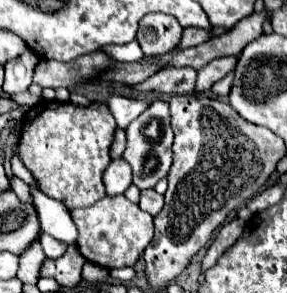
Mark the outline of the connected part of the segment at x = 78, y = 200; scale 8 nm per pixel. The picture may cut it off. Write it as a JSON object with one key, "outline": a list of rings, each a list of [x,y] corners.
{"outline":[[[40,101],[34,105],[26,115],[24,115],[24,127],[22,127],[22,137],[18,143],[18,155],[24,163],[24,167],[32,173],[36,187],[56,199],[62,201],[68,209],[76,207],[86,207],[92,205],[94,201],[102,199],[106,195],[104,183],[102,183],[102,173],[110,163],[110,145],[114,141],[114,131],[116,131],[116,121],[104,103],[90,103],[88,107],[78,107],[72,103],[60,103],[60,101]]]}

